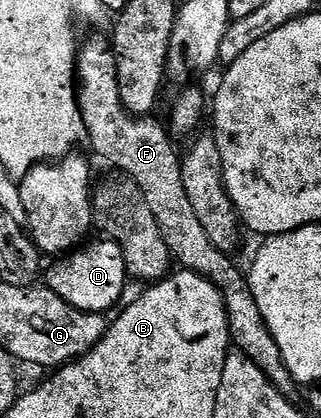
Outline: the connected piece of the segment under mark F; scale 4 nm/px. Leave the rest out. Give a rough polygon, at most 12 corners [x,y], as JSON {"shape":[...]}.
{"shape":[[83,43],[94,152],[136,181],[170,255],[221,290],[233,347],[293,397],[247,277],[204,234],[171,133],[122,105],[118,59]]}

